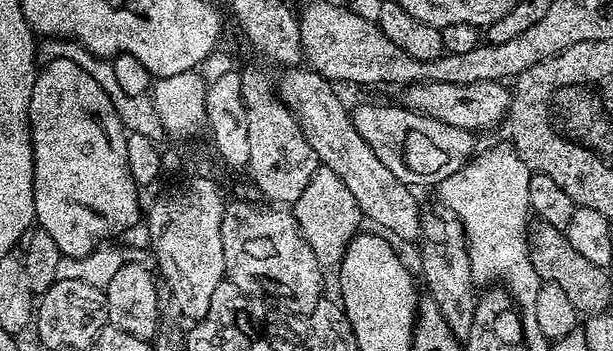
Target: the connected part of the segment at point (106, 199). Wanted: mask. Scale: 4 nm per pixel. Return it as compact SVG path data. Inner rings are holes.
M59 58L55 62L44 65L38 71L35 78L35 86L31 90L31 102L29 103L29 133L33 143L33 197L35 198L35 224L38 229L47 234L51 234L55 246L59 246L62 256L86 256L102 247L112 236L117 236L120 232L125 232L128 228L133 228L137 224L137 219L142 219L143 204L137 197L139 185L131 174L131 166L127 162L127 133L119 114L115 114L115 106L111 106L111 98L103 94L103 89L99 87L99 82L91 78L91 74L85 73L75 62L67 62L67 58Z

